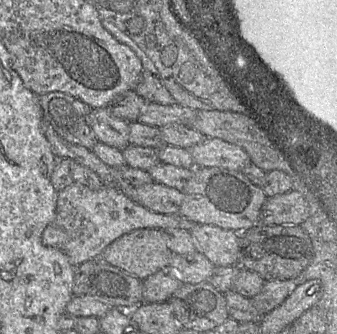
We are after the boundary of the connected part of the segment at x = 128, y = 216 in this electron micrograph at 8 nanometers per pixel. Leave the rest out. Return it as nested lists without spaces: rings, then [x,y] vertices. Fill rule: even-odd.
[[[73,182],[70,186],[68,186],[65,189],[63,189],[62,191],[58,192],[55,215],[54,215],[53,220],[50,222],[50,224],[43,231],[43,241],[46,245],[54,247],[54,248],[58,248],[59,250],[64,252],[65,255],[67,256],[70,264],[72,264],[73,266],[77,266],[84,261],[99,258],[101,252],[106,248],[106,246],[111,244],[114,240],[118,239],[122,235],[127,234],[127,233],[134,231],[136,229],[140,229],[140,228],[153,228],[153,229],[179,228],[179,229],[187,229],[190,231],[192,225],[195,225],[195,224],[197,224],[197,223],[191,223],[190,221],[188,221],[187,219],[185,219],[178,213],[177,214],[160,214],[157,212],[153,212],[149,209],[147,209],[146,207],[134,202],[129,196],[127,196],[124,192],[122,192],[116,186],[107,184],[107,185],[104,185],[102,188],[100,188],[99,190],[94,191],[84,185]]]

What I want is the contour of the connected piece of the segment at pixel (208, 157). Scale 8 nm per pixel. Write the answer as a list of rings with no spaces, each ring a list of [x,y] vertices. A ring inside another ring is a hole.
[[[206,138],[203,142],[190,148],[194,167],[218,167],[241,171],[250,158],[239,146],[219,138]]]

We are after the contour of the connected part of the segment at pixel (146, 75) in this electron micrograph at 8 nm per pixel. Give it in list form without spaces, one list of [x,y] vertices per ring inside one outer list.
[[[102,20],[101,24],[116,40],[128,46],[141,61],[142,73],[141,79],[135,88],[136,93],[148,102],[156,102],[163,105],[176,103],[169,91],[163,85],[153,62],[138,45],[111,22]]]

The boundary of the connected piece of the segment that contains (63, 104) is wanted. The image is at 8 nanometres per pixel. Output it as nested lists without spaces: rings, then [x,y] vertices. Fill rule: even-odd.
[[[64,92],[39,96],[43,123],[47,123],[66,142],[92,150],[98,142],[90,124],[92,108]]]

